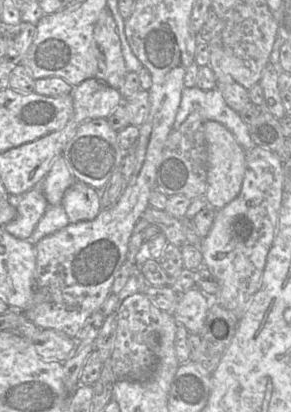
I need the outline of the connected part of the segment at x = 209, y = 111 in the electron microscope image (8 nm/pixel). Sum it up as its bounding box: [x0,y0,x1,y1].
[173,86,256,151]

